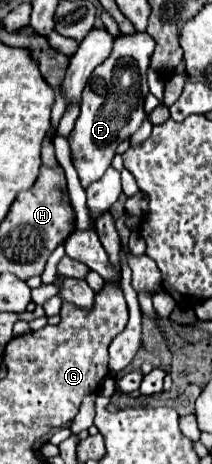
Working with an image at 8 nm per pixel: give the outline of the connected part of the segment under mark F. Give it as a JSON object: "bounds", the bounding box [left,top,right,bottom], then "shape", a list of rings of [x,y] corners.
{"bounds":[67,32,155,188],"shape":[[[147,32],[119,34],[115,36],[109,58],[99,64],[87,80],[87,86],[83,90],[81,114],[67,138],[71,146],[71,162],[79,174],[83,188],[97,182],[105,174],[105,170],[111,166],[119,142],[135,134],[145,122],[143,102],[149,94],[147,68],[153,52],[155,40]]]}

